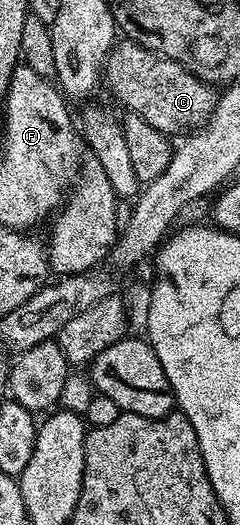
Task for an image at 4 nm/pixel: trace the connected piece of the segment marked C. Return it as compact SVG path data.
M129 39L113 45L104 65L102 81L125 105L127 112L142 115L150 127L169 135L184 135L199 129L212 118L218 100L217 90L211 84L196 78L178 62Z

